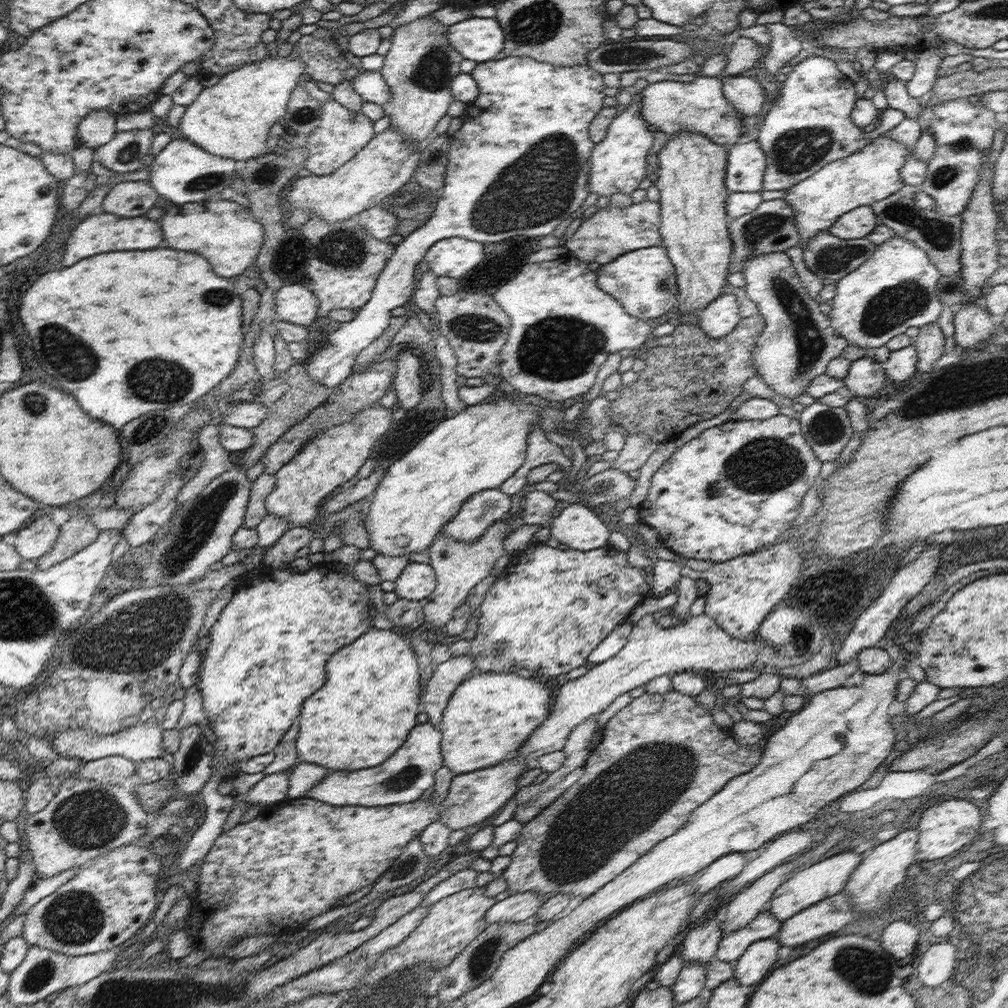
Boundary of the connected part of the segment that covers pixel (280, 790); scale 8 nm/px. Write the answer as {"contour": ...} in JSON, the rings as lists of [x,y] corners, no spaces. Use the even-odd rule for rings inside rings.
{"contour":[[[293,766],[286,768],[286,771],[266,775],[256,786],[248,790],[244,800],[251,804],[266,804],[267,806],[283,802],[287,798],[292,770],[294,770]]]}

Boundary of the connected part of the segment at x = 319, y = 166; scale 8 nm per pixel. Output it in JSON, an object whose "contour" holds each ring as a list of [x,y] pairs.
{"contour":[[[330,98],[321,103],[318,126],[308,135],[305,169],[318,177],[330,176],[358,155],[374,137],[374,122],[362,114],[361,110],[352,112],[337,100]]]}

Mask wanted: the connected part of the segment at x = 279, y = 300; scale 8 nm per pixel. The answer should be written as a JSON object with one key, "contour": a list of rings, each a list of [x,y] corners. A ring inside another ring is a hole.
{"contour":[[[283,285],[276,292],[276,315],[283,321],[303,327],[312,324],[318,316],[319,301],[305,285]]]}

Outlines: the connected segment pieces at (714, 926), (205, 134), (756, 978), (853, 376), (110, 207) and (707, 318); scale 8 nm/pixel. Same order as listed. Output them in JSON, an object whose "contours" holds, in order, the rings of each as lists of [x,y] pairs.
{"contours":[[[[716,915],[710,916],[704,924],[697,928],[689,928],[682,939],[681,957],[685,961],[707,963],[718,950],[723,936],[720,920]]],[[[267,55],[264,60],[245,64],[242,68],[222,75],[222,79],[212,87],[204,87],[196,100],[186,107],[181,118],[179,129],[190,142],[196,144],[210,155],[224,157],[239,162],[241,165],[258,156],[266,154],[266,139],[269,134],[278,129],[284,114],[286,114],[289,96],[297,85],[300,75],[304,73],[304,63],[301,58],[290,60],[279,55]]],[[[775,937],[753,942],[735,961],[734,977],[742,986],[762,982],[770,974],[774,962],[778,960],[778,950],[780,950],[780,944],[776,942]]],[[[864,356],[850,363],[848,374],[843,381],[844,386],[853,396],[859,398],[870,396],[879,399],[879,390],[885,385],[888,376],[883,363],[876,359]]],[[[150,180],[122,182],[113,186],[106,194],[103,209],[105,212],[129,218],[143,216],[159,204],[162,203],[158,193],[150,185]]],[[[724,293],[702,309],[699,322],[710,338],[722,338],[736,328],[740,319],[737,297],[733,293]]]]}

